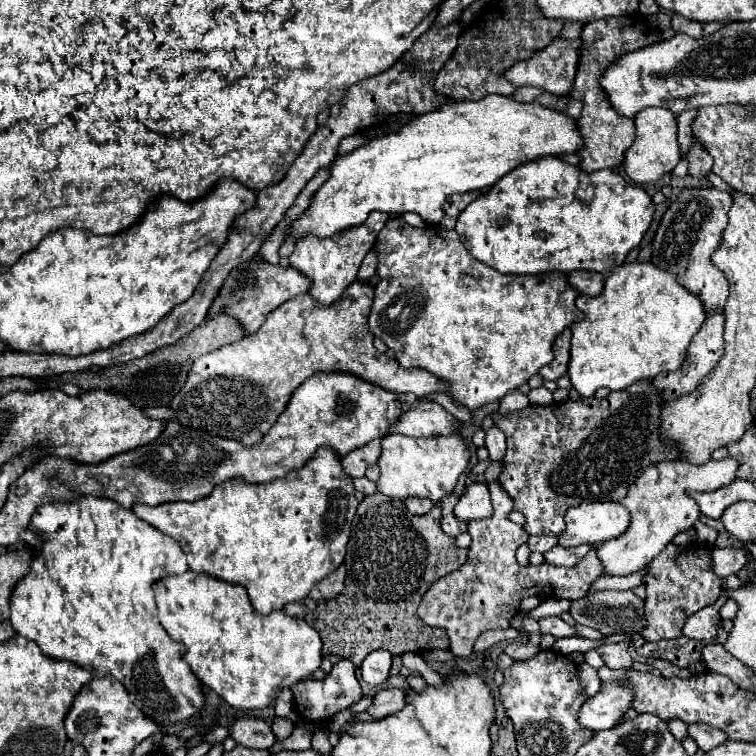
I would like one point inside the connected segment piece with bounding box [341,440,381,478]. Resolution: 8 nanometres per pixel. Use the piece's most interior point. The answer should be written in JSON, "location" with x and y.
{"location":[354,465]}

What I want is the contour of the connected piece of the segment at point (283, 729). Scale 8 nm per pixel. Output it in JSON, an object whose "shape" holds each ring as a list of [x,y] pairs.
{"shape":[[[275,718],[271,728],[273,728],[275,738],[277,738],[279,742],[283,742],[285,738],[291,736],[291,732],[293,732],[293,722],[289,722],[289,720],[281,720],[281,718]]]}

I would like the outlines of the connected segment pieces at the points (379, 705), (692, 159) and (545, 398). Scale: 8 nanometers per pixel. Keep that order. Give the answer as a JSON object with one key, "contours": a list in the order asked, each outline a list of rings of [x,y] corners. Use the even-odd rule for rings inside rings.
{"contours":[[[[387,688],[387,690],[379,690],[375,694],[375,704],[367,710],[373,718],[385,718],[391,716],[395,712],[401,712],[401,708],[405,708],[407,704],[407,692],[401,688]]],[[[693,144],[689,154],[689,174],[697,180],[707,180],[707,176],[711,174],[711,166],[713,166],[713,158],[701,148],[701,144]]],[[[541,386],[541,388],[535,388],[535,390],[529,392],[529,402],[539,404],[539,406],[547,406],[547,404],[553,402],[553,396],[545,386]]]]}

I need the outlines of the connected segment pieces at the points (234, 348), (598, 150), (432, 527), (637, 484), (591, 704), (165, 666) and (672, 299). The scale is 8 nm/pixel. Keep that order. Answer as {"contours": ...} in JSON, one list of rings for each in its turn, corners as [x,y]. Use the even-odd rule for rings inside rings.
{"contours":[[[[353,282],[333,306],[321,306],[309,294],[287,300],[267,316],[257,334],[245,336],[243,340],[223,346],[193,362],[187,382],[181,386],[181,398],[177,398],[177,404],[173,404],[175,416],[183,426],[205,430],[213,436],[223,438],[239,440],[245,432],[249,432],[249,426],[251,430],[261,430],[263,434],[267,434],[277,416],[285,410],[285,404],[289,402],[293,390],[317,372],[345,372],[365,382],[377,384],[389,392],[413,392],[419,398],[431,392],[447,392],[447,384],[437,380],[427,370],[401,368],[397,360],[389,360],[385,354],[375,350],[373,334],[367,326],[371,304],[373,288],[361,282]]],[[[625,16],[625,20],[595,20],[593,24],[585,24],[581,32],[581,46],[579,46],[579,64],[577,74],[573,80],[573,88],[569,92],[571,98],[583,102],[581,118],[577,120],[577,130],[583,138],[583,148],[577,150],[581,158],[579,170],[583,172],[597,172],[603,168],[619,168],[623,162],[623,152],[629,148],[635,136],[633,120],[625,120],[613,112],[611,104],[605,100],[605,92],[601,92],[597,80],[601,70],[605,70],[617,56],[627,54],[631,50],[649,46],[659,40],[659,32],[653,30],[645,18],[639,16]]],[[[381,492],[363,498],[347,544],[345,592],[333,600],[319,602],[317,608],[305,616],[323,640],[323,656],[335,654],[349,658],[359,668],[361,660],[377,648],[385,648],[393,652],[393,656],[429,652],[433,648],[449,650],[445,630],[429,628],[415,614],[427,588],[445,574],[461,568],[467,560],[467,550],[455,546],[455,538],[449,538],[441,530],[439,520],[439,504],[425,516],[413,516],[405,508],[405,502]]],[[[733,458],[709,460],[705,466],[689,466],[685,460],[665,460],[649,466],[631,486],[623,498],[623,506],[631,514],[631,524],[625,534],[597,546],[597,556],[603,564],[603,576],[629,576],[645,568],[657,554],[661,554],[673,538],[695,526],[699,508],[687,491],[710,492],[729,484],[735,478],[737,462]]],[[[599,668],[598,676],[601,678],[601,684],[606,684],[606,689],[600,691],[589,698],[579,710],[577,722],[581,728],[599,732],[613,728],[627,708],[631,706],[631,688],[625,686],[625,670],[613,672],[609,668]]],[[[83,496],[81,500],[75,500],[75,502],[53,502],[53,504],[43,504],[29,528],[25,528],[25,532],[21,534],[25,544],[31,546],[35,550],[35,560],[31,564],[31,572],[15,586],[13,590],[13,596],[11,596],[11,624],[13,624],[13,630],[21,636],[25,636],[27,640],[33,640],[41,652],[45,656],[51,656],[55,660],[67,660],[75,666],[81,666],[81,668],[87,668],[93,676],[113,676],[115,680],[119,680],[125,690],[129,692],[133,704],[143,712],[147,714],[163,734],[169,734],[175,730],[175,726],[179,726],[181,722],[187,722],[189,718],[193,718],[195,714],[199,714],[207,700],[205,700],[205,694],[201,690],[201,682],[199,678],[191,672],[189,664],[185,662],[185,658],[181,656],[181,650],[179,650],[179,644],[165,632],[165,628],[161,626],[159,618],[157,618],[157,608],[155,608],[155,594],[153,594],[153,584],[165,576],[181,576],[189,570],[187,566],[187,560],[185,560],[185,552],[181,550],[181,546],[165,536],[163,532],[159,532],[157,528],[149,526],[147,522],[143,522],[141,518],[135,516],[133,510],[125,510],[121,508],[119,504],[115,504],[113,500],[101,500],[101,498],[95,498],[95,496]]],[[[651,262],[623,264],[621,268],[611,272],[603,292],[597,298],[581,294],[575,300],[575,306],[585,316],[571,324],[573,338],[567,374],[571,378],[573,390],[577,390],[583,398],[591,398],[599,388],[621,390],[639,380],[653,380],[661,372],[675,372],[685,362],[687,348],[705,322],[703,304],[697,302],[695,296],[681,284],[677,284],[673,276],[669,276],[669,272],[657,270]]]]}

